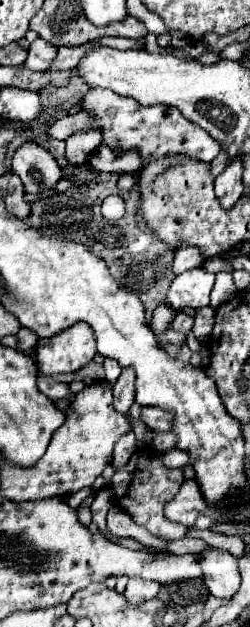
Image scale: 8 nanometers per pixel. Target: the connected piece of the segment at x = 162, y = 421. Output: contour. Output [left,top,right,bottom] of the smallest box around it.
[140,408,172,432]

